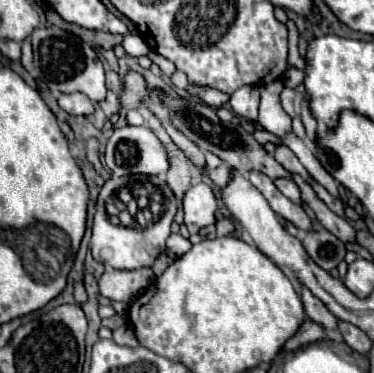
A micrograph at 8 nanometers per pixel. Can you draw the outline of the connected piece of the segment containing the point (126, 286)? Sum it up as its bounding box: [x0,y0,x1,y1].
[99,268,153,304]

